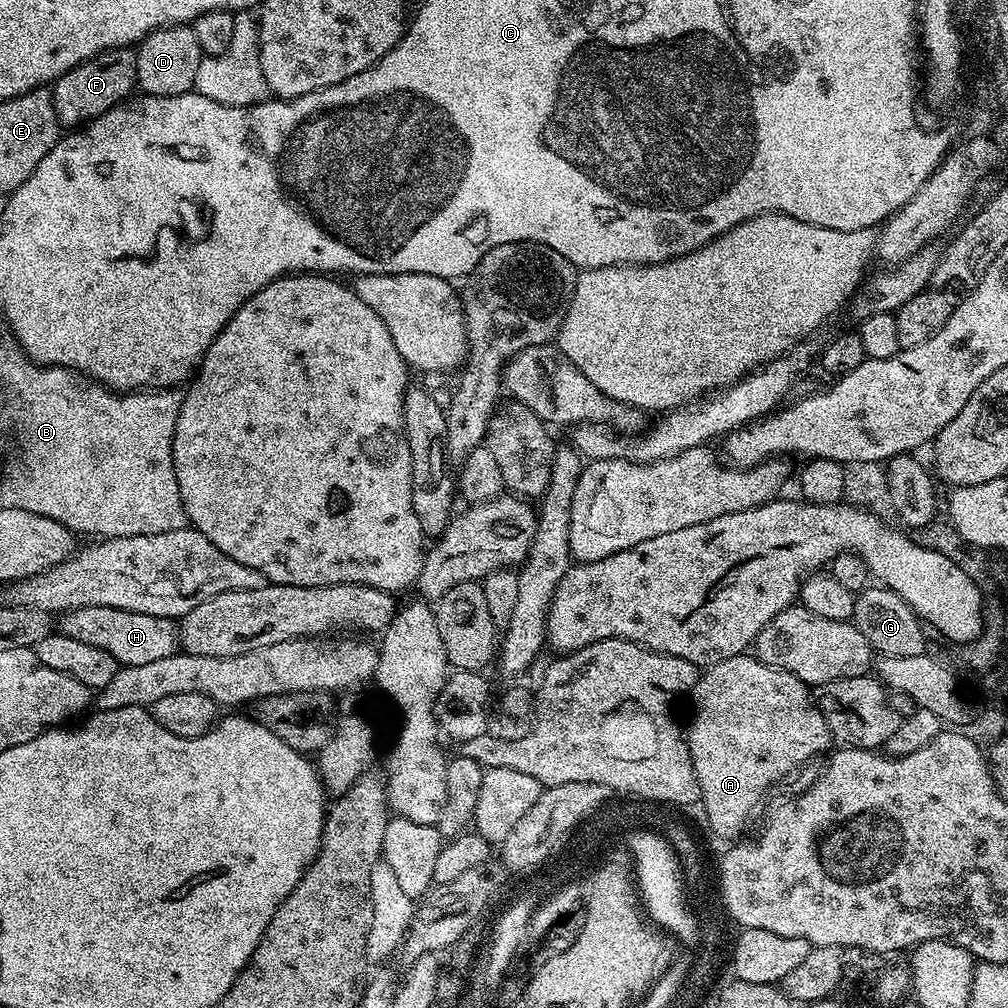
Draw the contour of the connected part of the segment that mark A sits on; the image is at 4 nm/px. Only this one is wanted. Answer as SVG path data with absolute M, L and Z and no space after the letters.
M752 654L726 658L711 665L708 672L697 679L690 693L692 699L692 725L686 728L686 739L694 774L700 787L700 804L712 832L732 842L744 828L748 815L756 808L760 795L771 784L776 784L787 772L807 762L819 752L827 753L833 743L832 731L826 726L824 715L814 703L809 685L794 674L763 664Z

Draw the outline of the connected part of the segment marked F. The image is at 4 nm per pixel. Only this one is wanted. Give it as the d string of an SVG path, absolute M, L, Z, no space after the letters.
M131 47L109 48L91 60L84 60L74 70L62 74L51 85L54 114L65 129L87 125L133 95L136 83L136 54Z

